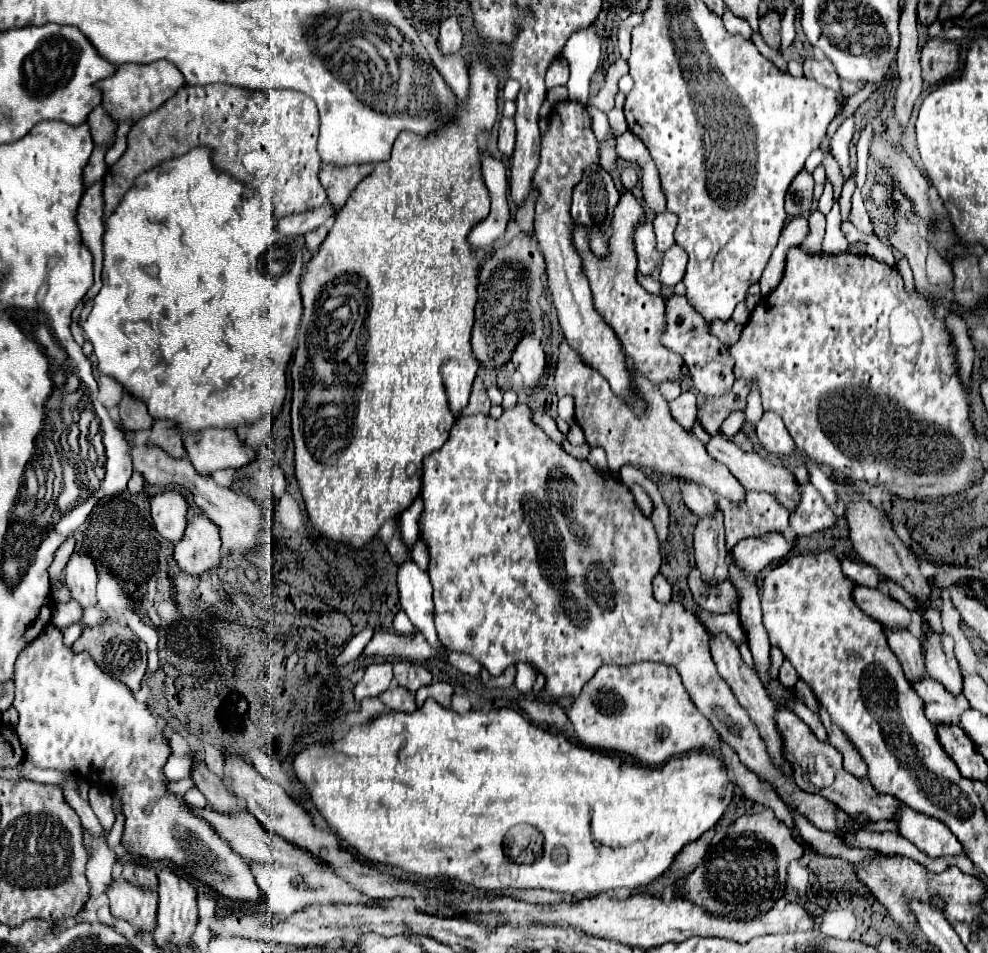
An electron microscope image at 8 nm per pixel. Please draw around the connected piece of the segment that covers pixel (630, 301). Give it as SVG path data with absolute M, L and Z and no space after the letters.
M622 191L620 201L614 207L614 213L610 219L612 235L608 239L606 257L592 253L588 227L574 225L572 245L576 247L576 251L582 257L582 267L590 281L596 311L604 317L604 321L610 323L610 327L620 337L624 353L630 357L634 369L638 373L642 373L648 381L660 383L660 381L678 377L682 359L678 353L670 351L662 343L662 335L666 331L666 301L660 295L650 295L638 283L638 277L636 277L638 275L638 257L636 257L636 249L634 249L634 233L636 233L636 227L642 225L644 221L646 221L646 215L642 211L640 201L630 191Z

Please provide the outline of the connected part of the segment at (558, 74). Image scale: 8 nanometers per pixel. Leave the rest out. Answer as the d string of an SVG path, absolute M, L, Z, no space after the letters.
M558 57L558 59L550 65L550 69L548 69L548 73L546 73L546 87L552 89L552 87L556 87L556 85L566 85L568 75L570 75L568 61L566 61L564 57Z

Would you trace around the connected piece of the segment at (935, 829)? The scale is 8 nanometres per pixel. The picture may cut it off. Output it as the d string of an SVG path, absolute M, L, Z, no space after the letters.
M902 807L896 823L900 827L902 837L912 841L922 853L926 853L932 859L966 853L966 849L956 839L956 835L938 819L932 819L914 809Z

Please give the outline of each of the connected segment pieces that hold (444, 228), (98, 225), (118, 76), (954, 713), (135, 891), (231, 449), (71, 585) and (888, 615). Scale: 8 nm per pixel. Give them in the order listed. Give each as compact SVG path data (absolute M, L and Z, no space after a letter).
M474 59L470 67L470 95L458 107L456 125L426 139L408 135L408 131L400 135L394 143L392 157L378 163L374 171L352 191L346 205L336 215L332 231L308 263L308 271L302 275L302 325L330 325L332 311L356 305L356 279L338 277L364 279L370 295L366 317L368 339L362 359L364 369L360 369L358 375L360 383L354 383L354 375L350 375L350 383L348 377L338 377L334 391L340 399L326 395L326 391L330 391L326 387L322 395L310 395L310 391L322 389L300 389L300 397L294 399L294 407L300 403L300 421L308 423L292 423L296 481L314 531L326 535L330 541L362 549L378 535L380 527L388 519L394 519L400 511L408 509L420 493L420 463L424 455L444 445L448 431L452 429L454 415L458 417L468 405L472 381L480 367L470 349L470 329L474 324L476 303L476 269L480 263L472 257L466 235L476 225L476 219L482 221L490 211L488 189L480 173L480 147L476 137L484 129L490 129L496 121L496 87L498 79L480 59Z
M94 183L92 189L88 189L78 205L76 223L82 233L82 241L86 247L90 247L92 259L94 259L94 284L83 297L85 304L94 298L102 287L102 235L104 235L104 223L102 223L102 183Z
M156 61L156 63L148 63L148 65L136 65L136 63L126 63L126 65L118 65L114 75L110 75L104 81L98 81L94 87L100 89L102 93L102 107L104 111L116 121L140 121L142 117L146 117L148 113L156 111L160 105L164 105L170 97L176 95L176 91L184 85L184 75L172 67L172 63L168 61Z
M924 675L920 683L912 683L914 691L924 699L926 703L926 717L934 727L938 725L958 725L960 715L970 709L970 703L964 699L964 695L950 695L938 681Z
M112 883L106 891L110 899L110 911L116 919L122 919L132 925L136 935L150 935L156 925L158 895L136 887L132 883Z
M208 429L184 435L186 457L198 475L212 475L218 469L238 469L254 459L254 451L246 447L232 429Z
M72 555L64 569L64 583L84 609L96 605L96 567L86 555Z
M856 587L854 599L856 599L856 605L864 609L864 613L876 617L886 629L892 629L892 631L908 629L910 611L890 595L884 595L878 589Z

